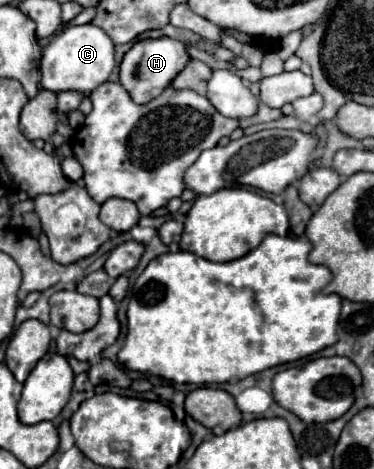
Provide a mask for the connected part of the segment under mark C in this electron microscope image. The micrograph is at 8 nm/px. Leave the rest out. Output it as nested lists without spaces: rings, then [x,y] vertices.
[[[94,23],[86,25],[66,25],[60,33],[56,33],[48,47],[42,53],[42,81],[40,89],[48,91],[82,91],[90,95],[98,85],[108,81],[114,69],[114,43],[108,33]]]

